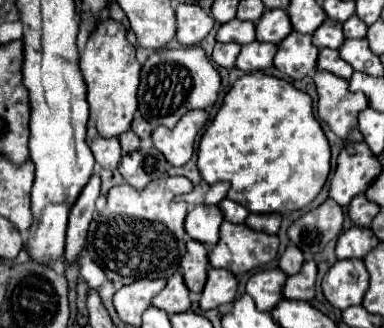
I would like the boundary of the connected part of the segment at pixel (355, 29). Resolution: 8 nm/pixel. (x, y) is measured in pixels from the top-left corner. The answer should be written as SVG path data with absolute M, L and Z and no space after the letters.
M351 16L347 22L343 22L343 32L345 32L345 38L365 38L367 24L361 18Z

